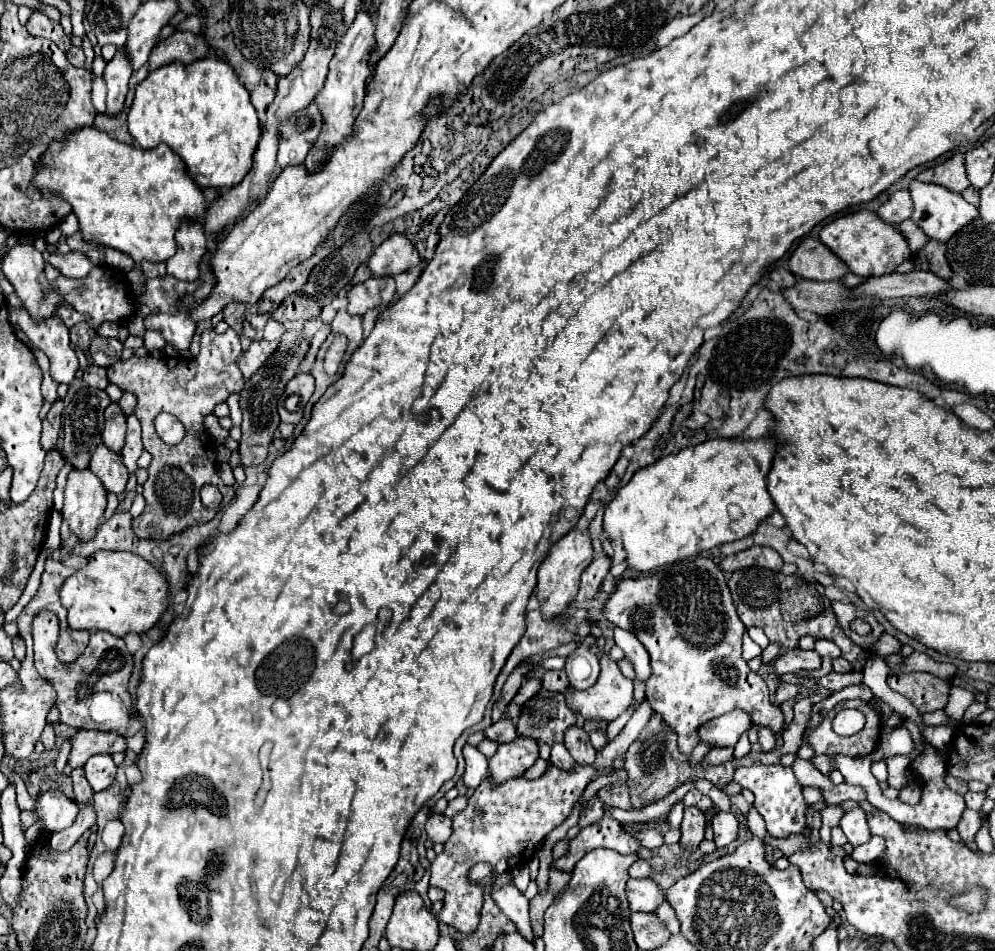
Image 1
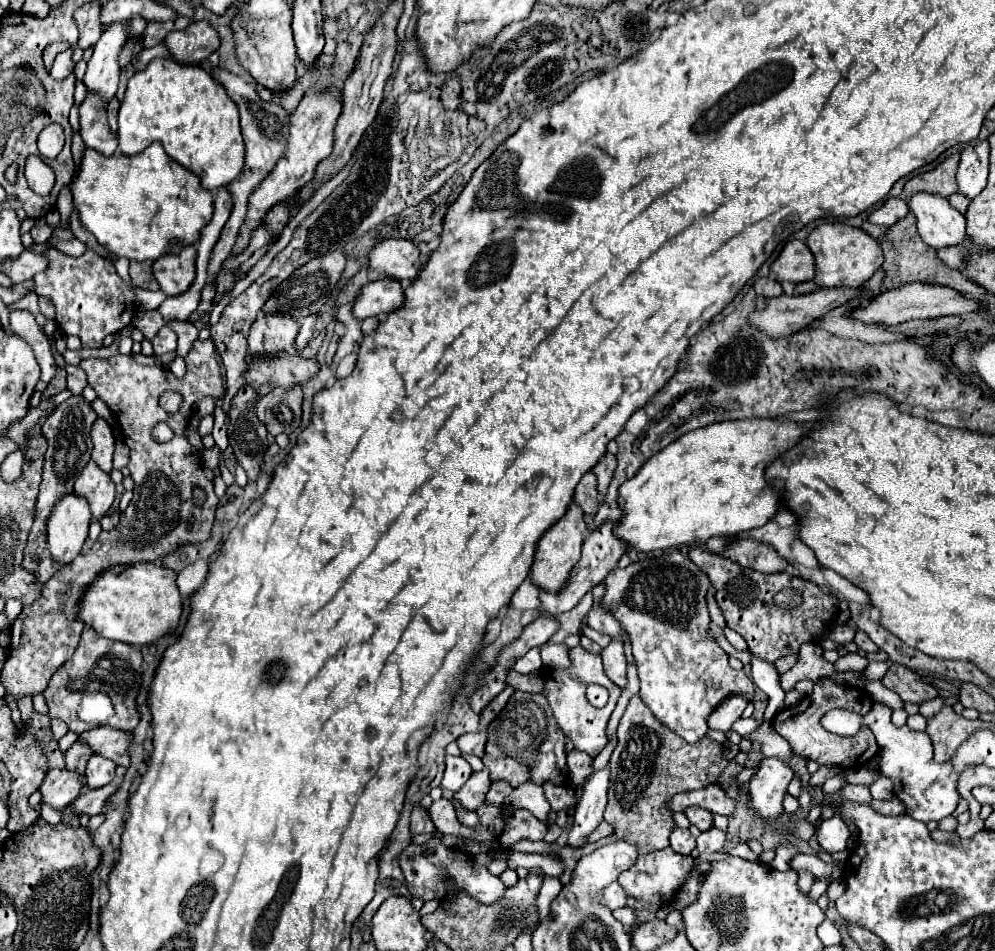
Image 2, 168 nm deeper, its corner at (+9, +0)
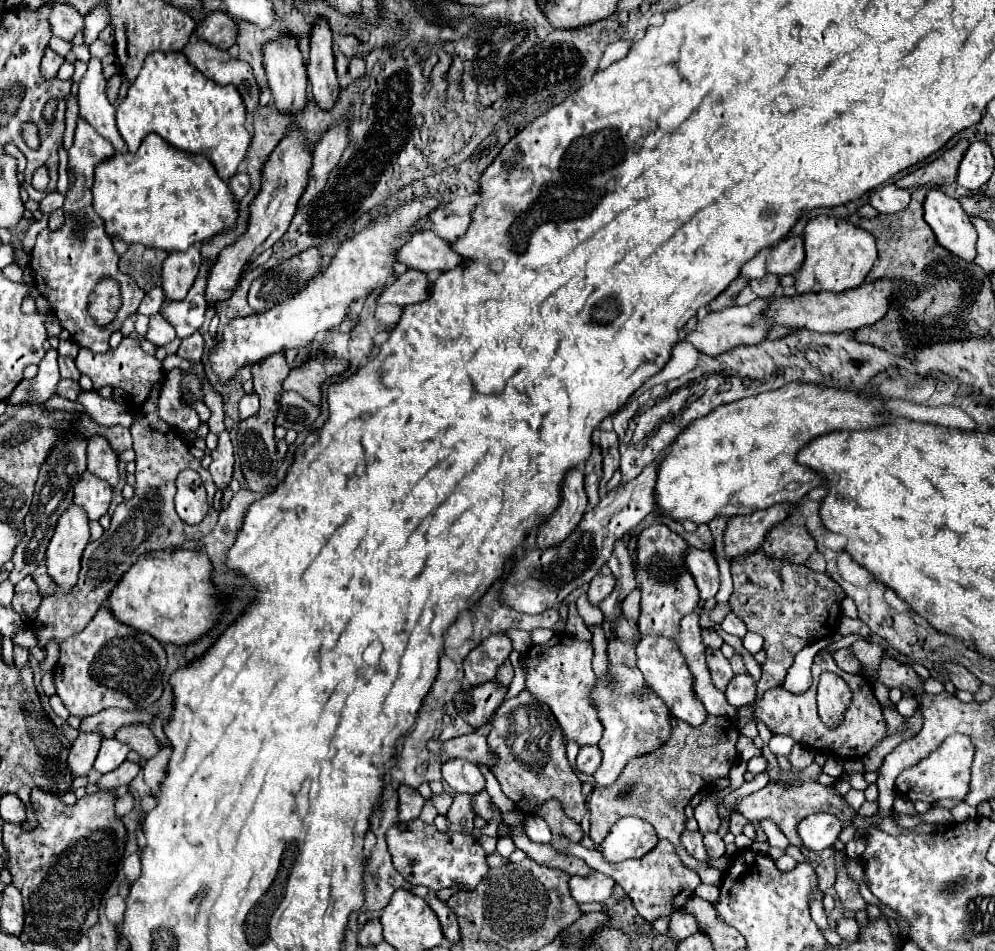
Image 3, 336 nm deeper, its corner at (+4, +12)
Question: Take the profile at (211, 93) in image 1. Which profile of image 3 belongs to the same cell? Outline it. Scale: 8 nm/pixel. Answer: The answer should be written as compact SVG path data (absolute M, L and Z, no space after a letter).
M152 52L146 56L144 66L128 88L126 98L116 110L116 126L134 154L140 142L150 134L160 134L168 144L204 154L216 166L222 180L230 180L246 156L250 146L250 132L244 126L246 106L234 86L220 86L212 78L198 72L182 52Z

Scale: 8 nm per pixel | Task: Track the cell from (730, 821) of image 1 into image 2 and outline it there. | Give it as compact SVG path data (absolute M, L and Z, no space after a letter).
M709 828L709 830L705 830L705 832L701 832L701 836L697 838L697 850L701 852L701 854L713 854L713 852L719 852L721 848L723 848L723 844L725 844L725 838L727 838L727 834L723 832L723 830L719 830L719 828Z

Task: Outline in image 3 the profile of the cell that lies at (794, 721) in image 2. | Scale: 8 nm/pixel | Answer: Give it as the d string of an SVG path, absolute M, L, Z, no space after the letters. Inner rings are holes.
M818 652L814 656L814 662L812 662L812 686L810 686L810 690L806 694L800 694L800 696L792 694L784 688L772 688L772 690L764 692L764 696L758 698L756 704L752 704L754 720L762 720L772 730L772 734L792 736L802 746L808 744L814 750L830 750L832 754L842 756L842 758L858 758L858 756L868 754L882 738L888 736L888 728L886 728L882 708L873 694L872 687L867 688L866 684L867 681L863 680L862 675L840 672L840 668L834 664L832 654ZM822 672L838 674L852 690L852 704L848 706L846 716L844 716L844 720L840 722L838 728L824 726L818 718L818 712L816 712L816 686L818 686L818 676ZM859 688L860 694L858 694Z

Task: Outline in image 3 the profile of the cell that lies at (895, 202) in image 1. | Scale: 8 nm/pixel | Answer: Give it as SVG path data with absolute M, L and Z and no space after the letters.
M884 186L870 194L868 204L876 208L880 214L894 214L906 208L910 202L910 190L902 190L896 186Z

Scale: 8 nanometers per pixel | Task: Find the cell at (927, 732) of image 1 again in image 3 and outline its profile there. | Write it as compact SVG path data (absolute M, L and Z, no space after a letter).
M902 698L898 704L896 704L896 708L898 708L898 712L902 714L902 716L912 716L914 712L916 712L916 708L918 708L918 700L916 698Z

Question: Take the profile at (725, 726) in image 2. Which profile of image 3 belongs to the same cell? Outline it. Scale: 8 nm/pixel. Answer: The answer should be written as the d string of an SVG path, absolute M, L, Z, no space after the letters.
M750 674L734 676L726 688L726 698L734 708L752 704L756 700L756 680Z

